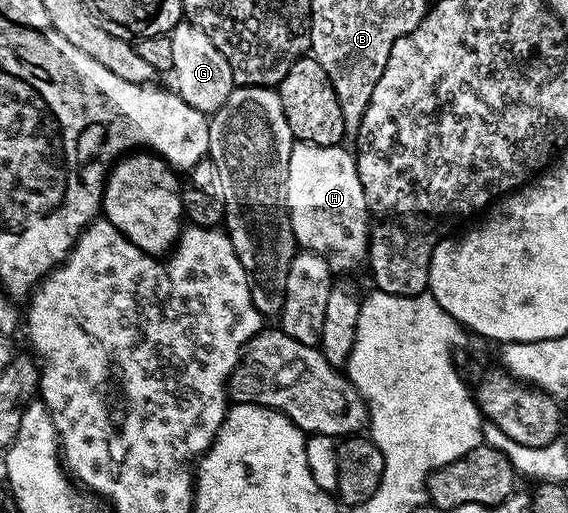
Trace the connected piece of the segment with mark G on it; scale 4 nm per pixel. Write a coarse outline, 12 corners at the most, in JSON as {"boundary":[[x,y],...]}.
{"boundary":[[186,21],[171,30],[174,90],[221,109],[237,86],[221,49]]}

